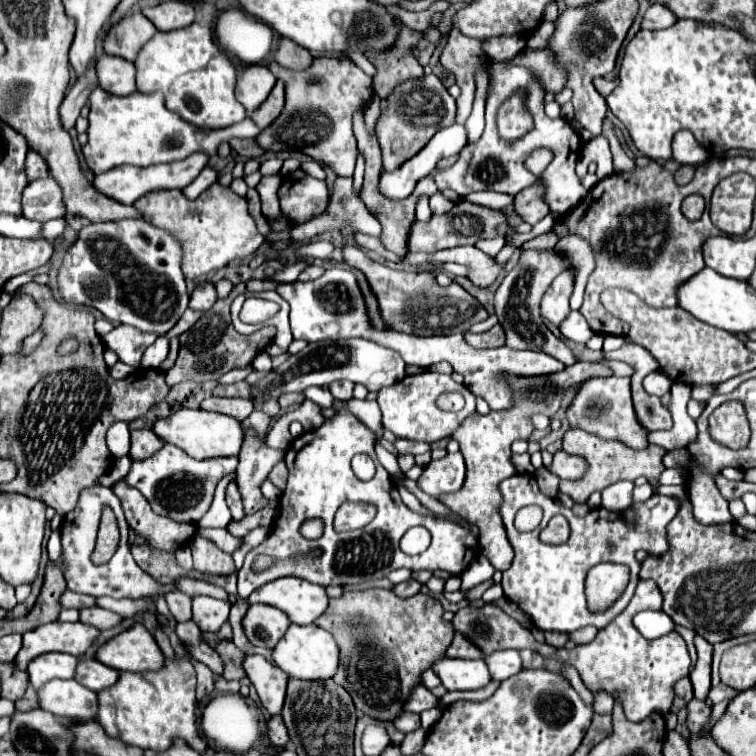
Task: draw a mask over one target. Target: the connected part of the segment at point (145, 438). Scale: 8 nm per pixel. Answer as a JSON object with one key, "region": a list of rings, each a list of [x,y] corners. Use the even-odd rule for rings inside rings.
{"region":[[[133,430],[129,456],[133,460],[145,460],[145,458],[151,458],[153,454],[157,454],[157,450],[161,450],[161,446],[165,446],[165,442],[161,438],[157,438],[153,430]]]}

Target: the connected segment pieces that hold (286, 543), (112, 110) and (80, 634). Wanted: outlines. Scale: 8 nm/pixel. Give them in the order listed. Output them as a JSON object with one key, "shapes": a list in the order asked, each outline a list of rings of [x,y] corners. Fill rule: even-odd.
{"shapes":[[[[341,410],[335,418],[325,420],[321,428],[303,432],[299,438],[291,442],[291,448],[285,454],[285,464],[289,468],[287,488],[279,500],[281,514],[275,522],[273,532],[251,552],[245,556],[245,564],[239,570],[239,598],[249,598],[253,590],[259,586],[281,578],[281,576],[295,576],[309,580],[319,586],[331,584],[361,584],[369,580],[385,578],[389,572],[397,568],[409,570],[447,570],[453,576],[459,576],[471,564],[471,550],[478,554],[478,538],[462,528],[455,526],[455,522],[429,518],[413,512],[403,502],[399,502],[397,488],[389,480],[391,476],[387,470],[377,462],[373,454],[373,432],[361,424],[351,412]],[[355,454],[367,454],[375,460],[377,472],[369,482],[363,482],[351,470],[351,458]],[[347,501],[373,502],[377,506],[377,516],[371,524],[361,530],[353,532],[335,532],[333,530],[333,516],[335,510]],[[307,518],[321,518],[325,522],[325,532],[317,540],[305,540],[299,534],[299,526]],[[411,526],[425,526],[431,532],[431,546],[427,552],[419,556],[407,556],[399,548],[399,540]],[[257,554],[273,556],[277,562],[267,572],[253,572],[251,564]],[[293,554],[307,554],[305,558],[293,562]]],[[[97,86],[89,97],[89,142],[83,146],[85,160],[95,174],[107,172],[113,166],[133,164],[133,166],[151,166],[161,162],[177,162],[185,160],[195,152],[205,152],[207,156],[215,156],[221,142],[229,142],[231,138],[255,138],[261,128],[245,118],[243,122],[223,128],[223,130],[201,130],[193,124],[181,120],[177,114],[171,114],[165,108],[163,94],[141,94],[135,92],[131,96],[115,96],[107,94]]],[[[49,622],[23,634],[23,648],[15,658],[17,670],[25,670],[27,662],[47,652],[67,652],[73,656],[85,654],[99,638],[101,630],[83,622]]]]}

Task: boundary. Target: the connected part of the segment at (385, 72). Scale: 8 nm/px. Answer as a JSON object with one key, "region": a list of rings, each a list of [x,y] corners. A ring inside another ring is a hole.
{"region":[[[401,26],[401,34],[391,50],[385,50],[381,54],[377,52],[367,54],[367,58],[377,68],[377,74],[373,76],[375,94],[379,94],[381,98],[387,98],[397,88],[397,84],[423,76],[423,68],[411,54],[411,48],[421,38],[423,38],[421,32],[413,32]]]}

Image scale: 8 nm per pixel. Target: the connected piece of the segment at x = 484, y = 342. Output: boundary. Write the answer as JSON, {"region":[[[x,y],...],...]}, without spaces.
{"region":[[[495,324],[483,334],[465,334],[465,340],[475,348],[497,348],[505,344],[505,334],[501,330],[501,324]]]}

